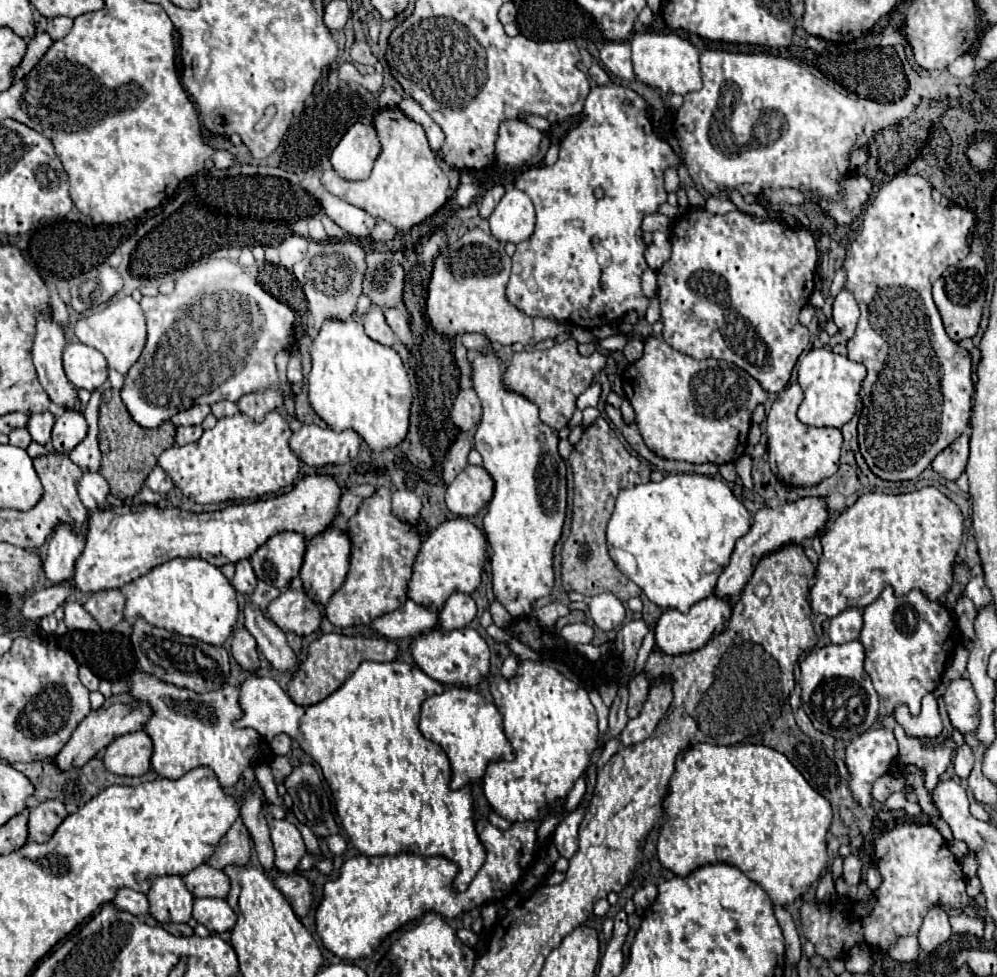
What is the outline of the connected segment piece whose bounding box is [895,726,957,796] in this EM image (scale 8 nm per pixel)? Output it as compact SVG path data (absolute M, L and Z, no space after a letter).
M895 726L895 738L899 742L901 762L913 764L925 772L925 788L929 796L933 796L933 790L941 782L941 774L951 764L951 756L957 748L953 738L947 738L939 746L925 747L919 738L906 735L901 726Z

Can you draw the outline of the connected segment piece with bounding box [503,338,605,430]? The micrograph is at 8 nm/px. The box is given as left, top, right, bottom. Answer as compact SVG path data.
M567 338L561 344L555 344L549 350L535 350L535 352L517 352L509 364L509 368L503 374L503 382L507 388L523 394L531 402L539 406L541 420L561 430L569 424L573 412L575 412L575 400L577 396L593 382L595 374L599 374L605 366L605 356L595 352L589 358L583 358L577 352L577 342L573 338Z

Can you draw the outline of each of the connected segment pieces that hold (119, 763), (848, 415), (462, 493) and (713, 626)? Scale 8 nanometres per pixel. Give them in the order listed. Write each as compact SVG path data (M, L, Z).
M145 730L115 738L103 756L105 768L121 776L143 776L151 768L153 740Z
M813 348L799 362L799 386L805 394L797 410L799 422L813 428L841 428L843 424L847 424L855 414L863 378L865 378L863 364L851 362L849 358L825 348Z
M467 466L447 486L445 504L455 516L477 514L493 496L493 480L483 466Z
M717 594L693 604L687 614L681 614L679 610L665 610L655 626L655 644L665 654L675 654L675 656L683 654L683 652L699 650L709 642L709 638L713 638L715 634L721 634L721 630L725 630L731 610L733 610L731 598L721 598Z

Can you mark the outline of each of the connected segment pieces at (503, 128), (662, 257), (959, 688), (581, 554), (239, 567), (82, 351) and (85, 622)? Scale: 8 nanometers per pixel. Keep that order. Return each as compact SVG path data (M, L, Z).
M519 120L499 124L499 138L495 148L495 158L499 164L519 168L539 152L539 146L541 132L533 126Z
M655 232L655 236L653 236L653 244L649 244L647 250L645 250L645 258L647 258L647 264L649 264L651 270L661 268L661 264L667 262L669 256L671 256L671 248L669 248L667 236L663 236L663 238L659 238L659 236L663 236L663 234Z
M967 678L953 680L943 696L951 724L963 734L977 730L979 726L979 702L973 692L973 686Z
M597 418L589 428L585 428L581 440L573 446L569 456L575 478L575 502L573 502L573 526L571 536L563 544L563 588L567 592L575 590L585 596L595 596L601 592L611 592L619 596L621 602L627 602L633 596L641 594L641 588L623 576L607 552L605 528L615 508L615 498L619 490L649 482L651 466L649 462L637 456L631 456L605 418Z
M241 560L235 564L235 576L231 580L233 588L241 594L251 594L255 584L257 584L257 578L253 574L253 568L251 568L251 562L249 560Z
M81 342L67 344L63 352L63 368L75 388L85 388L89 392L101 388L107 380L105 356Z
M75 600L65 602L65 626L69 630L99 630L97 622Z

